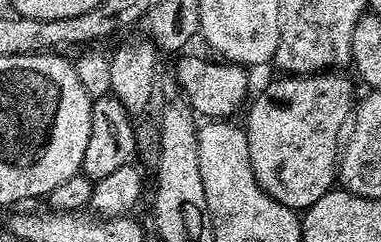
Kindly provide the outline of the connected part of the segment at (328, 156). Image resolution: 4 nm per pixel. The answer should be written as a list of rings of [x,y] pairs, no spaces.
[[[322,71],[319,73],[307,73],[304,75],[281,75],[278,81],[273,81],[257,98],[252,98],[251,104],[248,106],[249,115],[243,122],[243,130],[247,139],[248,150],[251,155],[251,167],[255,171],[255,179],[259,183],[259,187],[267,195],[271,195],[271,199],[275,199],[279,203],[283,203],[283,207],[294,211],[304,211],[310,209],[315,203],[319,203],[319,199],[323,199],[323,195],[327,195],[330,189],[334,188],[335,182],[339,177],[339,142],[343,137],[343,130],[346,128],[347,122],[350,120],[351,114],[355,108],[355,96],[353,97],[353,85],[344,77],[341,71]]]

